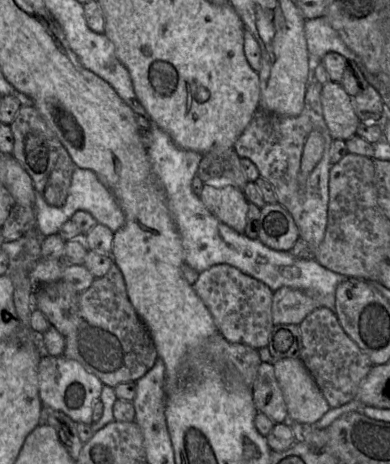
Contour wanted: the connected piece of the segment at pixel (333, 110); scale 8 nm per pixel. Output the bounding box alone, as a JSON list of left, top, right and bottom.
[321,81,360,141]

